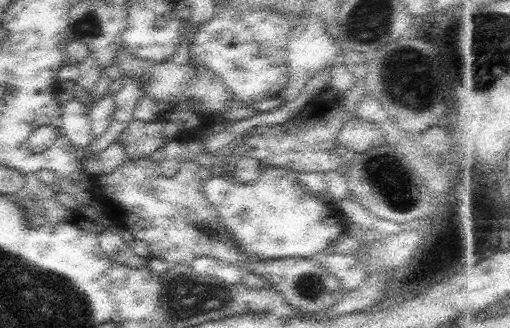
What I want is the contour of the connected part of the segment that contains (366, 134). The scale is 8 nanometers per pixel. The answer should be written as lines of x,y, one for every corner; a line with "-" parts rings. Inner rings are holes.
355,116
343,124
338,141
343,147
353,149
355,153
363,153
375,145
381,145
383,137
385,131
381,127

